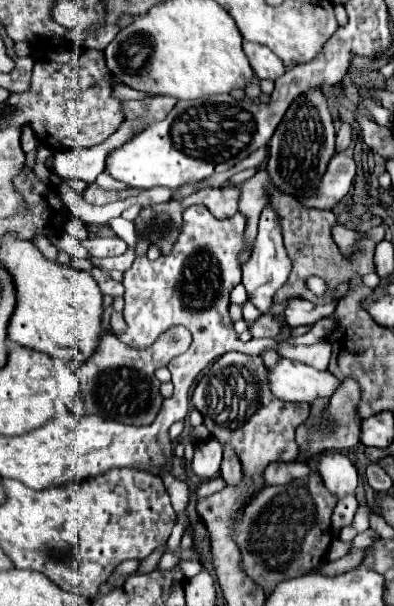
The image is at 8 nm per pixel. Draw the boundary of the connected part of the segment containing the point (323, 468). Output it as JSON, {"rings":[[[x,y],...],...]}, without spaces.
{"rings":[[[339,451],[323,453],[313,459],[313,465],[315,465],[317,473],[323,477],[325,487],[337,499],[343,499],[343,497],[355,493],[359,475],[357,475],[355,465],[351,463],[351,459],[345,453],[339,453]]]}

